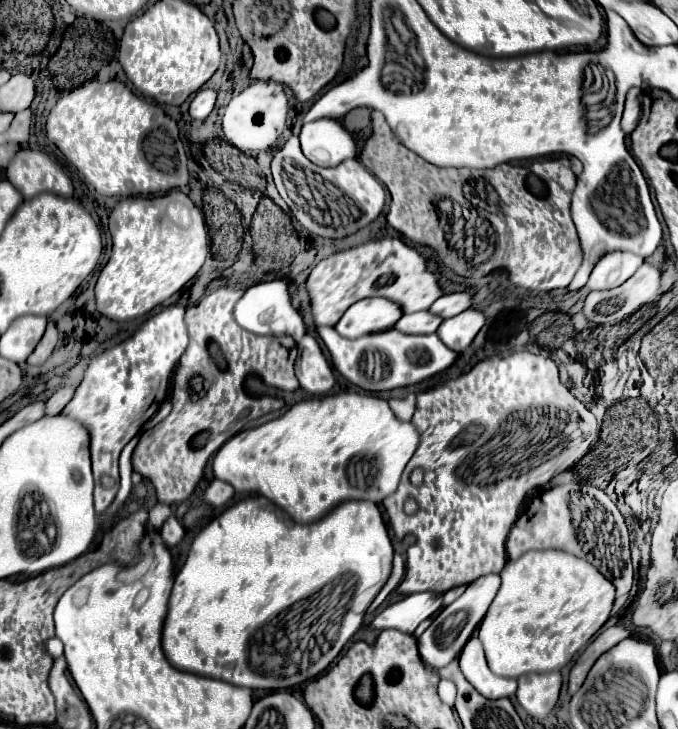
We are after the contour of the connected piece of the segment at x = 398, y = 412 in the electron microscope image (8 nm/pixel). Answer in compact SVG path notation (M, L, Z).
M409 394L405 400L393 398L393 400L389 400L389 404L391 404L391 410L395 412L395 416L397 416L399 420L403 420L403 422L409 422L409 420L411 420L413 410L415 410L415 398L413 398L411 394Z

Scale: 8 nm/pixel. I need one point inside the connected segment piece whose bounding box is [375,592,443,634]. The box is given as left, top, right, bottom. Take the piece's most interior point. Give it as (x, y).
(406, 615)

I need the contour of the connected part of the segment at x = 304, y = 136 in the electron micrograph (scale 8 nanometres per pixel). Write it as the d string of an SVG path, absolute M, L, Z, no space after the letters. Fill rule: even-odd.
M335 120L305 124L299 134L303 156L317 166L337 166L347 158L357 158L355 136Z

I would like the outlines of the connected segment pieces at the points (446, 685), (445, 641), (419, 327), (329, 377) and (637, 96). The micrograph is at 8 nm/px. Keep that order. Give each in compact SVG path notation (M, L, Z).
M441 679L437 686L437 692L444 703L449 705L451 708L454 707L457 689L451 680Z
M487 574L487 576L481 576L477 578L469 588L467 592L457 598L453 604L445 606L439 616L433 620L433 624L423 632L423 636L419 638L419 654L425 662L429 662L431 666L435 668L443 668L447 666L451 660L455 660L463 646L467 644L467 640L471 638L473 630L477 628L477 624L483 620L483 616L487 614L497 590L499 590L499 584L501 584L501 578L497 574Z
M413 312L413 314L403 314L395 324L395 328L403 334L431 334L437 332L441 322L443 318L431 312Z
M305 336L297 344L297 348L301 350L301 356L295 362L295 374L299 378L301 388L317 396L327 394L335 386L335 374L319 342L313 336Z
M631 88L625 100L625 112L621 120L621 128L625 134L631 134L641 116L641 88Z

